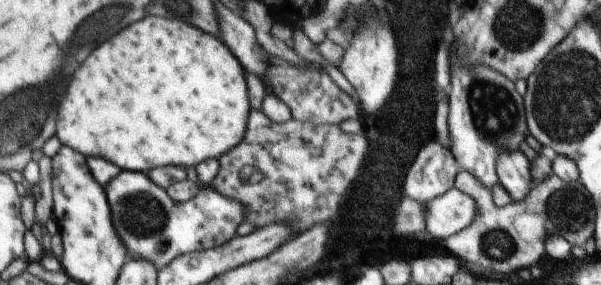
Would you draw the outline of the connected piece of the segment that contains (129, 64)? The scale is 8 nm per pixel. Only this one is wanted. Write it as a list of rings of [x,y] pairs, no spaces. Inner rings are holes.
[[[147,16],[147,18],[127,26],[127,30],[123,30],[113,40],[109,40],[101,48],[97,48],[91,54],[91,58],[83,64],[83,70],[79,70],[79,74],[75,74],[75,82],[71,84],[71,90],[69,90],[61,110],[59,110],[58,138],[63,145],[71,146],[75,150],[83,150],[83,154],[88,158],[107,158],[107,160],[111,160],[111,162],[115,162],[115,164],[122,167],[124,171],[148,173],[151,168],[161,168],[167,166],[167,164],[188,169],[189,166],[197,166],[201,165],[202,162],[209,161],[209,158],[219,160],[219,158],[241,145],[244,141],[241,138],[246,138],[252,106],[249,98],[247,98],[247,86],[245,86],[243,70],[245,68],[241,68],[241,64],[229,52],[229,48],[223,46],[223,42],[219,42],[217,38],[201,32],[199,28],[193,28],[191,24],[187,24],[183,20],[169,20],[169,18]]]

